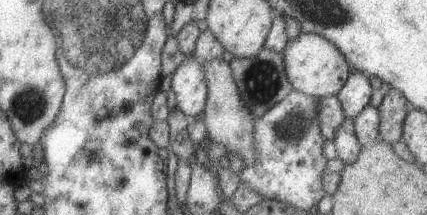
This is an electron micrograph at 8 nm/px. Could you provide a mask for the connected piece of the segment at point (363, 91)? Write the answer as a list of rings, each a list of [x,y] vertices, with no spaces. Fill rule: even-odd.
[[[351,71],[335,96],[339,99],[344,116],[354,119],[366,108],[371,98],[371,86],[367,76],[359,71]]]

